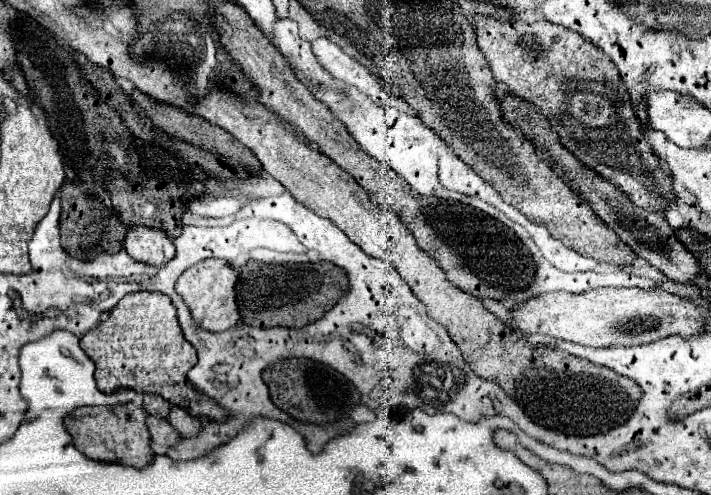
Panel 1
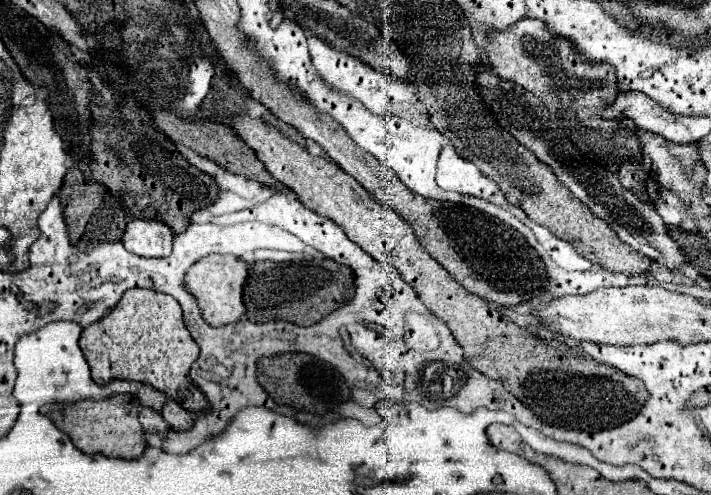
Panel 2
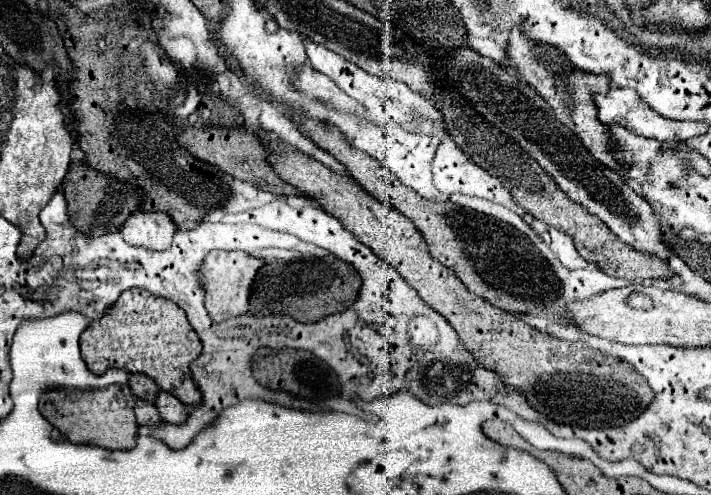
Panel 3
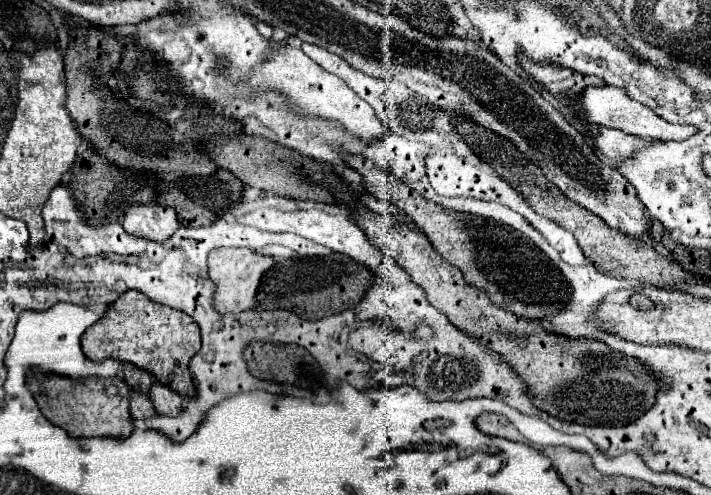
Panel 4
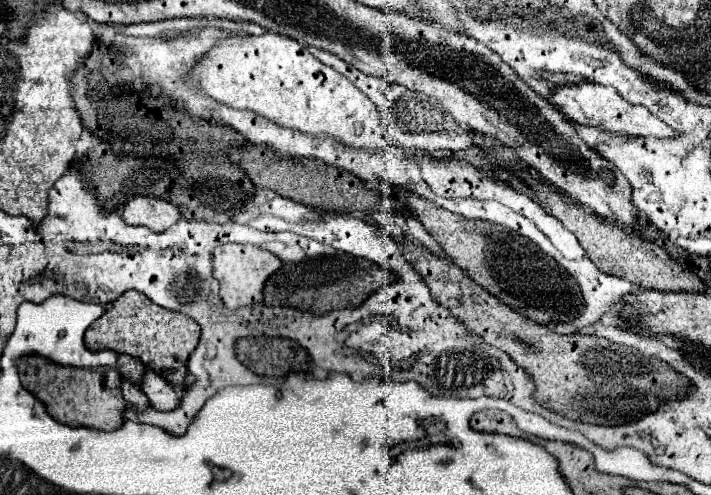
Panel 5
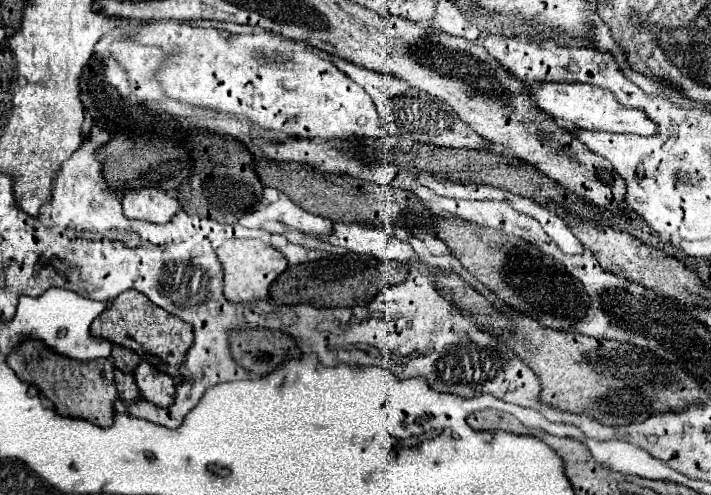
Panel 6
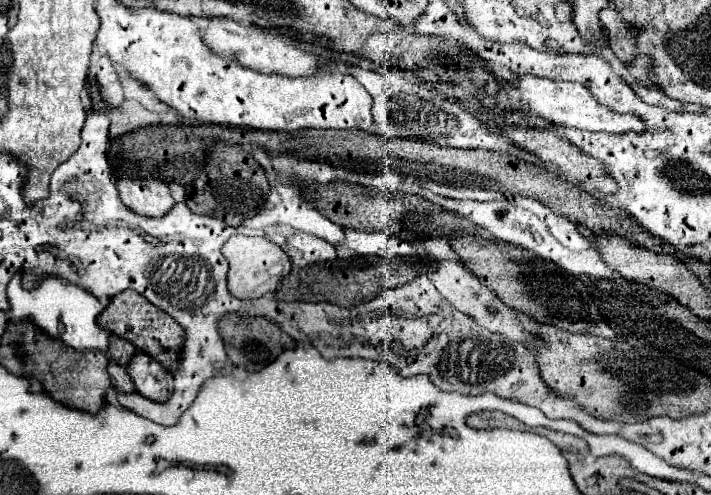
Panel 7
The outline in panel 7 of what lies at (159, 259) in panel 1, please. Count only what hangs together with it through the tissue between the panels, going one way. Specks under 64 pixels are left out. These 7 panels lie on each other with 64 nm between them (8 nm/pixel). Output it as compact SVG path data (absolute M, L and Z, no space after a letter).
M124 176L116 180L116 188L120 192L122 202L126 208L140 216L150 216L150 218L162 218L172 210L176 204L174 198L170 196L168 184L156 180L156 178L146 178L146 182L140 182L140 178L134 176Z

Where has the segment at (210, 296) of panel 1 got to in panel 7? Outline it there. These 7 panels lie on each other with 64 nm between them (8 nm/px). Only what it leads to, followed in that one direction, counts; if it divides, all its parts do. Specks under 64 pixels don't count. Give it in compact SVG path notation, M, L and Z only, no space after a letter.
M232 236L224 246L222 254L228 260L228 290L236 298L260 298L278 288L278 282L290 272L288 254L266 238Z

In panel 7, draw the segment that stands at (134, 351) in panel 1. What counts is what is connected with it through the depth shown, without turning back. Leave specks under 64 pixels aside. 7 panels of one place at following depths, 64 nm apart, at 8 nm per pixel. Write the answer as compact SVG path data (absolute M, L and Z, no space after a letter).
M124 290L118 296L114 296L110 300L108 308L96 320L98 320L100 328L108 330L114 336L128 340L130 344L136 346L138 352L148 354L150 358L160 362L170 372L174 370L172 368L174 362L180 360L180 352L182 352L182 346L184 346L184 330L180 328L180 324L172 316L168 316L166 312L162 312L154 304L150 304L136 290Z

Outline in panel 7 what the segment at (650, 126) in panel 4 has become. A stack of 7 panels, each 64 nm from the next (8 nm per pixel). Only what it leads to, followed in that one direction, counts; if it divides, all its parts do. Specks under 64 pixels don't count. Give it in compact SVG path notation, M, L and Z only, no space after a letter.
M518 76L516 82L508 82L498 78L502 84L502 90L498 90L494 96L484 96L482 102L486 106L490 104L500 104L502 108L518 110L524 116L530 118L544 118L550 124L560 124L560 126L572 126L578 130L590 130L590 132L610 132L610 134L622 134L622 132L642 132L646 126L638 116L632 114L618 114L612 112L608 106L600 104L592 92L584 84L574 84L574 82L556 82L548 78L538 78L538 76Z

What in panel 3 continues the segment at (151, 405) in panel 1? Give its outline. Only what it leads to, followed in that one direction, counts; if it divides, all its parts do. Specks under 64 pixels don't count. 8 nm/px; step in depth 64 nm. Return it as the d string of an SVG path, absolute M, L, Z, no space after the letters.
M130 374L130 390L138 398L148 400L150 404L156 402L158 392L160 392L160 388L156 388L156 384L148 376L144 376L144 374Z

